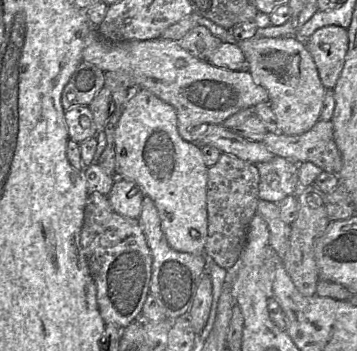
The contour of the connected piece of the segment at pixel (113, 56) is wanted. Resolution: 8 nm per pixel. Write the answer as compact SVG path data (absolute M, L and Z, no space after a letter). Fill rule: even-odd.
M91 27L82 52L82 61L90 62L104 72L123 71L132 78L135 89L146 89L171 105L176 110L178 133L183 140L190 143L198 143L210 125L222 124L233 114L253 108L259 103L269 103L266 89L253 79L247 69L232 71L214 66L208 60L193 56L174 40L156 38L146 41L110 42L101 37L96 27Z

